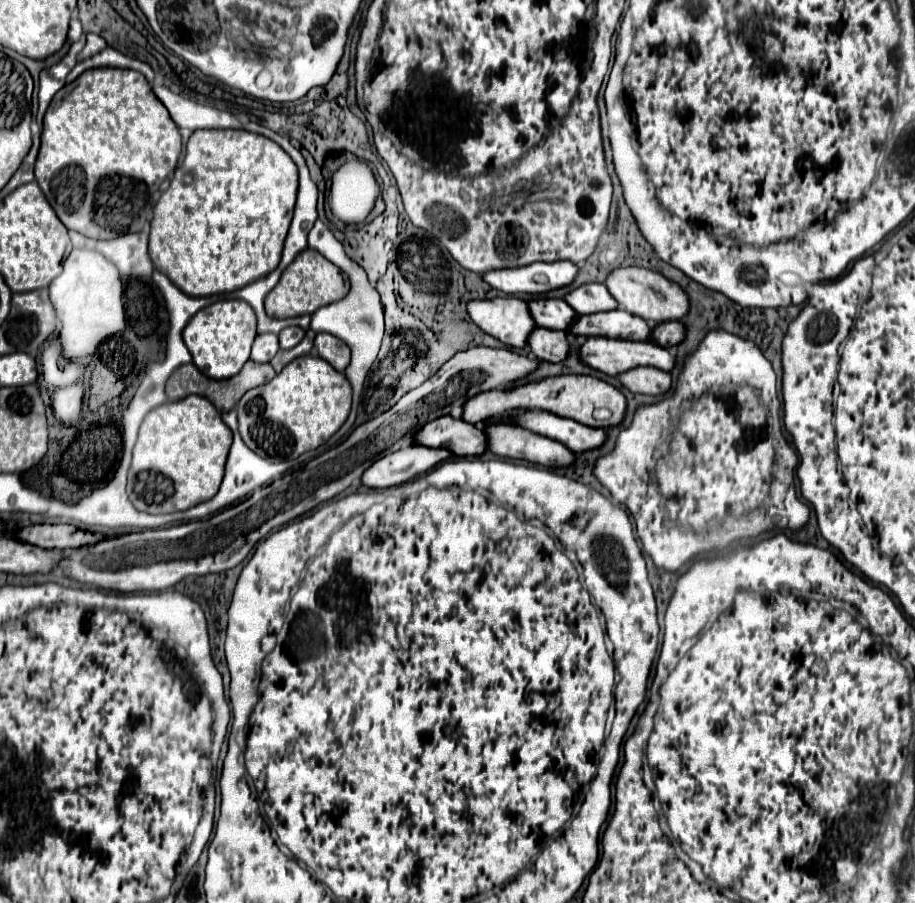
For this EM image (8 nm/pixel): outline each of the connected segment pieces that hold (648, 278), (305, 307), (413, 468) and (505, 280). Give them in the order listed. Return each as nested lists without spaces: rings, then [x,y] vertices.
[[[643,267],[616,268],[614,272],[610,272],[610,276],[606,280],[606,288],[618,300],[618,308],[622,308],[634,316],[640,316],[640,318],[648,320],[650,324],[680,320],[684,316],[684,312],[688,312],[688,296],[684,294],[684,290],[678,284],[664,278],[662,274]]]
[[[306,248],[286,270],[280,278],[280,284],[266,296],[266,312],[272,318],[292,318],[314,314],[318,308],[338,302],[348,294],[348,286],[344,282],[342,272],[328,262],[320,252]]]
[[[408,446],[376,460],[376,464],[364,472],[362,484],[368,488],[398,486],[432,470],[446,458],[450,458],[450,452],[444,448]]]
[[[568,262],[556,264],[530,264],[522,268],[492,270],[482,278],[492,288],[506,294],[542,294],[554,288],[568,286],[578,274],[578,266]]]

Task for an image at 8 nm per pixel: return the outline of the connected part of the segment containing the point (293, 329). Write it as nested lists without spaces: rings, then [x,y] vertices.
[[[288,326],[278,336],[280,336],[280,348],[290,350],[304,338],[304,330],[300,326]]]

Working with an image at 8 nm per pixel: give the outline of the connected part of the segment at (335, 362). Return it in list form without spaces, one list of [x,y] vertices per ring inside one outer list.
[[[320,332],[320,334],[316,334],[314,346],[316,346],[316,352],[318,352],[320,358],[330,362],[338,372],[344,372],[344,368],[350,362],[350,348],[348,348],[348,344],[344,344],[340,338],[336,338],[332,334]]]

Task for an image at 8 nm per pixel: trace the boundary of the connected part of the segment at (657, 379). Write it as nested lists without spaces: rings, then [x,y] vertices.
[[[652,366],[632,368],[630,372],[624,372],[618,378],[620,378],[622,386],[626,386],[630,392],[650,394],[650,396],[658,396],[658,394],[666,392],[672,384],[672,378],[668,372],[652,368]]]

